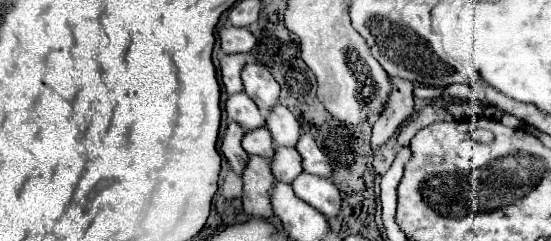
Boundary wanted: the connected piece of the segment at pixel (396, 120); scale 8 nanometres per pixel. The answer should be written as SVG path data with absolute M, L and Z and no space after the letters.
M390 78L392 92L388 94L388 104L380 114L378 122L372 126L372 148L380 148L396 132L396 128L408 120L414 112L414 84L404 78Z

